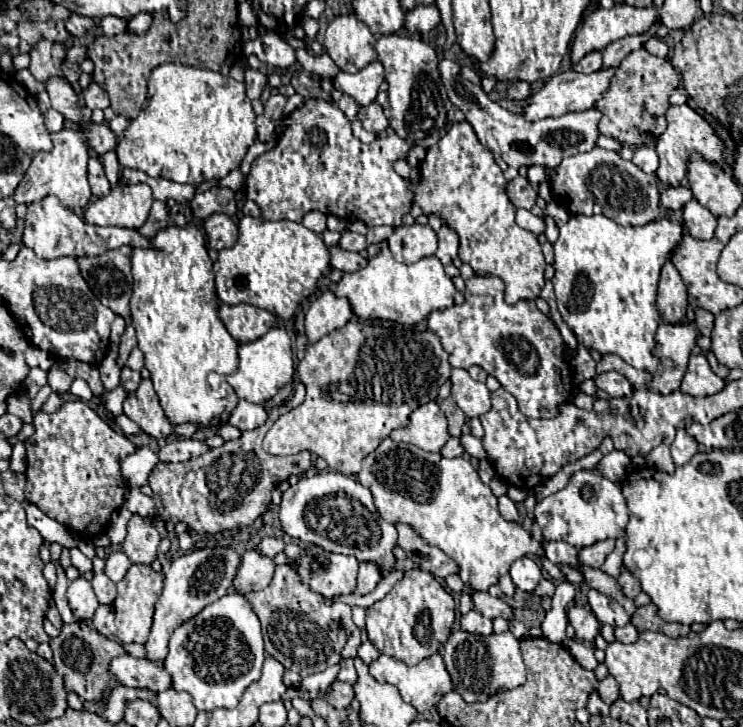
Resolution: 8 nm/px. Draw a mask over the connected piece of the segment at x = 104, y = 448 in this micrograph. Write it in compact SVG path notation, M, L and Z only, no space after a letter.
M67 401L53 415L39 411L33 425L35 433L25 439L25 499L55 521L75 529L79 537L93 539L107 529L111 513L123 505L127 483L121 477L119 463L121 457L135 451L135 445L123 433L115 433L83 401Z

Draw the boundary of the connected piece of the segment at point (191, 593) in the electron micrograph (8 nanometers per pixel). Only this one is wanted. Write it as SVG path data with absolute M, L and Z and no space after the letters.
M213 547L213 549L195 549L181 557L177 557L171 563L171 571L165 575L165 587L163 593L155 605L153 615L153 627L151 635L145 643L147 659L161 663L167 657L167 641L171 633L187 619L195 617L203 607L209 603L215 603L221 599L229 587L233 585L233 579L237 575L237 569L241 565L241 557L231 547Z

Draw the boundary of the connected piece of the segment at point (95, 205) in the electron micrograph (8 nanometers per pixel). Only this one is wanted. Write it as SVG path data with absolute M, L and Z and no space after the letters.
M145 183L115 185L107 197L93 199L85 209L85 221L91 225L117 225L139 229L151 211L151 189Z

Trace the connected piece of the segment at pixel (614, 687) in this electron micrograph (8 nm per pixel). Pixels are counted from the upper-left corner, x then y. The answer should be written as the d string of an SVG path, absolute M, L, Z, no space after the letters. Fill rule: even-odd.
M607 675L603 681L599 681L597 691L599 691L601 699L603 699L605 703L609 703L609 705L619 699L619 683L617 683L615 677L611 677L611 675Z

